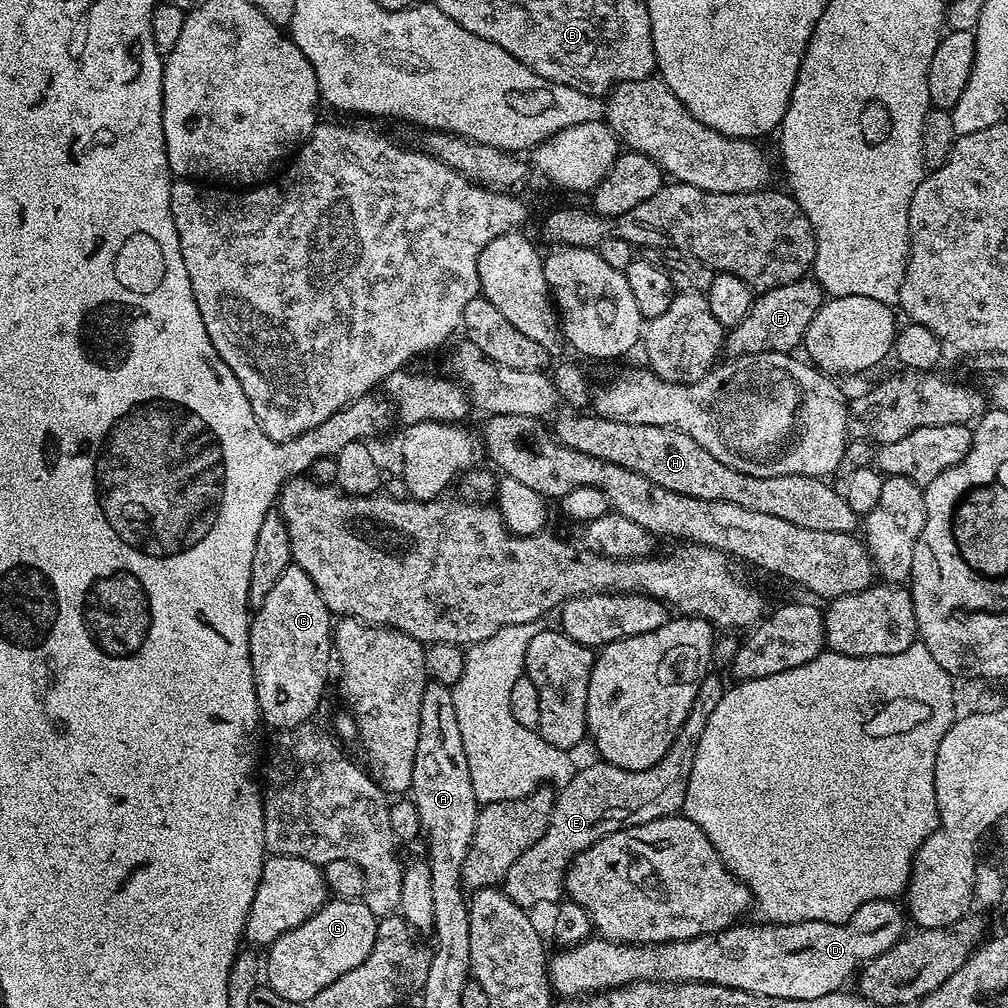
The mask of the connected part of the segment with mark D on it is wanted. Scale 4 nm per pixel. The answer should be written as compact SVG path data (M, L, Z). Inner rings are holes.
M871 900L858 906L845 924L737 922L720 932L711 932L693 940L670 940L667 944L618 944L603 938L589 938L572 948L557 951L557 956L553 955L548 965L548 978L553 993L560 998L576 998L581 994L602 992L606 988L621 988L623 984L633 984L635 980L717 984L766 998L822 998L822 994L841 991L847 985L844 983L851 976L853 979L861 965L893 948L905 935L904 916L894 905L892 900Z

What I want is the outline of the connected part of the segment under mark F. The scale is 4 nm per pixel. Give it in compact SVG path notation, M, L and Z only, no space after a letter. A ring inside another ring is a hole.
M805 278L790 286L778 286L769 292L761 292L753 299L750 314L726 336L726 352L729 357L757 356L763 352L795 353L803 345L804 335L814 322L814 314L824 305L826 293L815 279Z

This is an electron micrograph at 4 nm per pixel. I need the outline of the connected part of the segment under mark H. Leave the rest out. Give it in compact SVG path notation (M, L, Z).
M572 414L565 424L560 424L554 428L555 435L560 443L572 448L576 452L582 454L590 454L594 458L600 458L606 462L614 462L618 466L624 466L626 470L634 470L638 474L642 474L646 478L650 478L650 482L658 482L658 486L666 486L666 490L674 490L683 496L690 498L702 498L703 500L721 500L722 502L734 502L734 506L742 506L745 510L757 511L758 514L769 514L776 518L783 518L788 522L794 522L796 526L803 526L810 530L830 530L834 533L855 533L860 526L860 517L854 510L851 510L850 504L846 502L843 493L836 491L828 484L823 477L810 475L779 475L773 478L758 478L757 475L742 474L742 470L734 470L730 466L726 466L726 462L718 462L718 458L714 458L714 454L710 454L710 450L702 450L702 446L698 446L698 442L694 442L694 438L690 438L690 434L682 434L682 430L677 428L667 428L666 426L650 426L649 424L631 424L630 422L618 422L610 418L602 418L595 414L587 414L588 416L580 416L584 414Z

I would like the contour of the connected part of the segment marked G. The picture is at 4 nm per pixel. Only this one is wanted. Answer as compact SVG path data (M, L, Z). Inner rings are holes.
M329 899L314 915L306 918L302 926L294 926L294 930L286 930L286 934L282 934L274 943L267 945L267 987L272 988L274 994L282 994L282 998L287 998L290 1002L302 1002L307 1005L314 998L314 994L338 982L338 978L342 978L346 970L354 970L362 966L362 962L366 962L366 954L370 954L370 946L374 946L377 923L376 915L360 900Z

